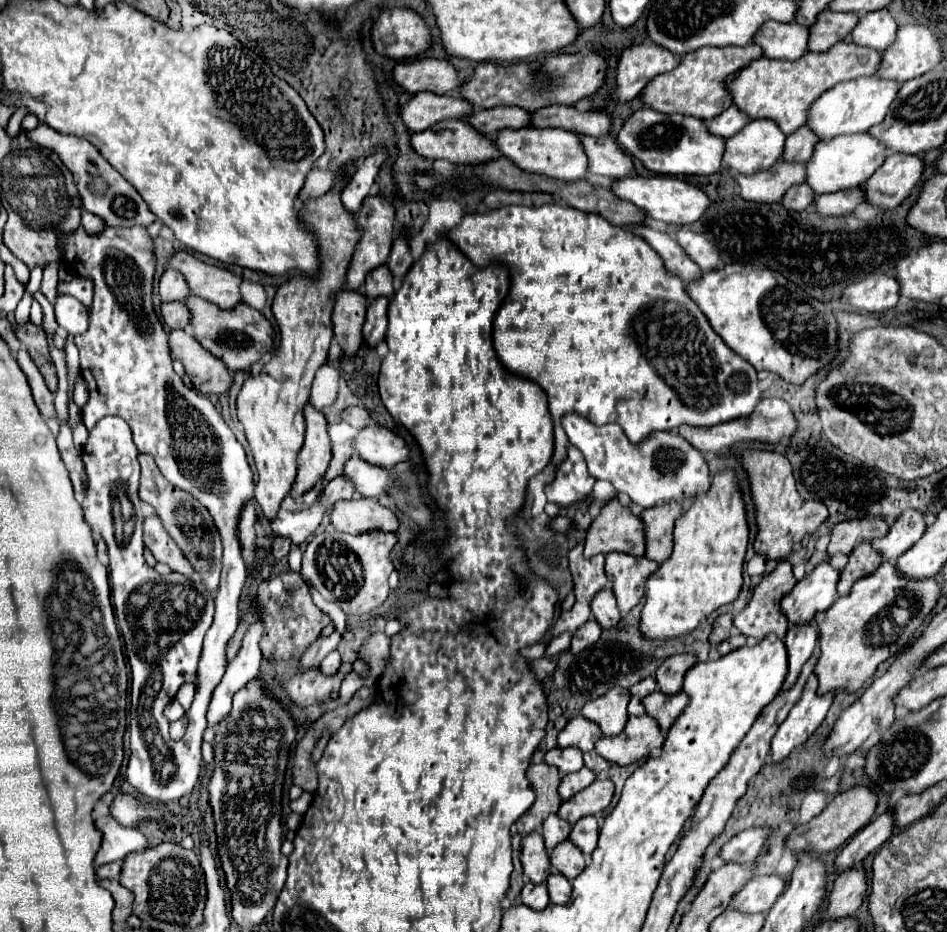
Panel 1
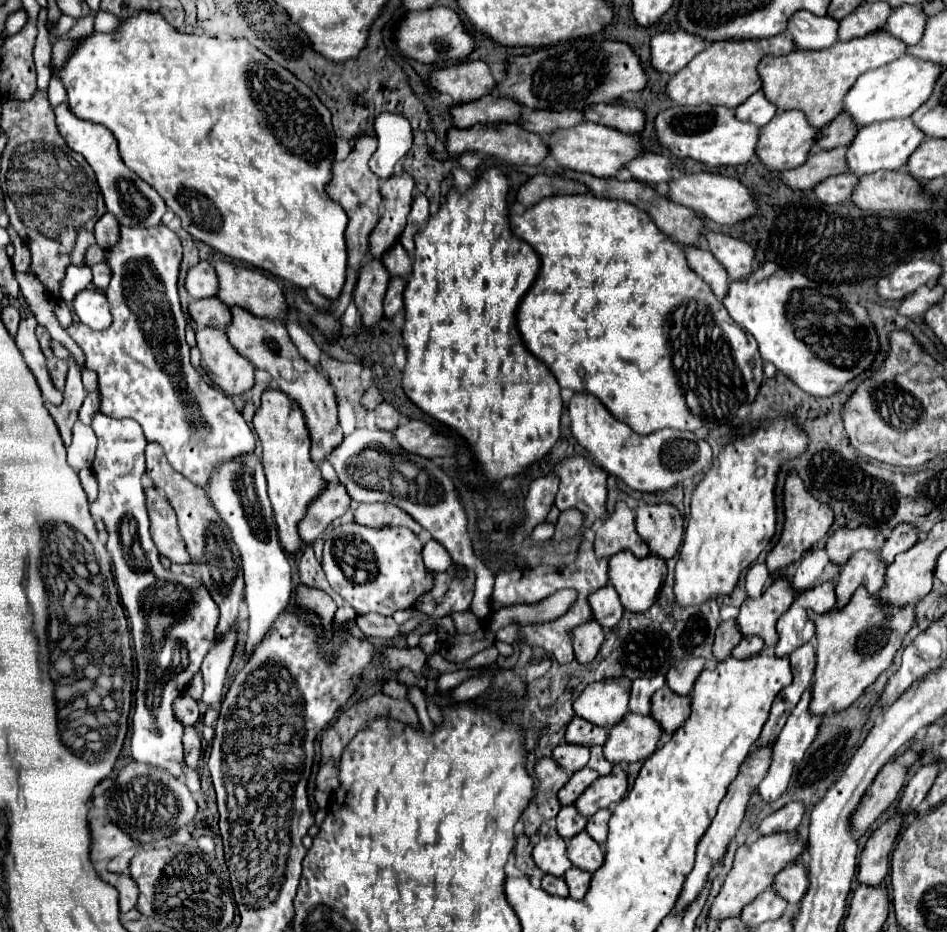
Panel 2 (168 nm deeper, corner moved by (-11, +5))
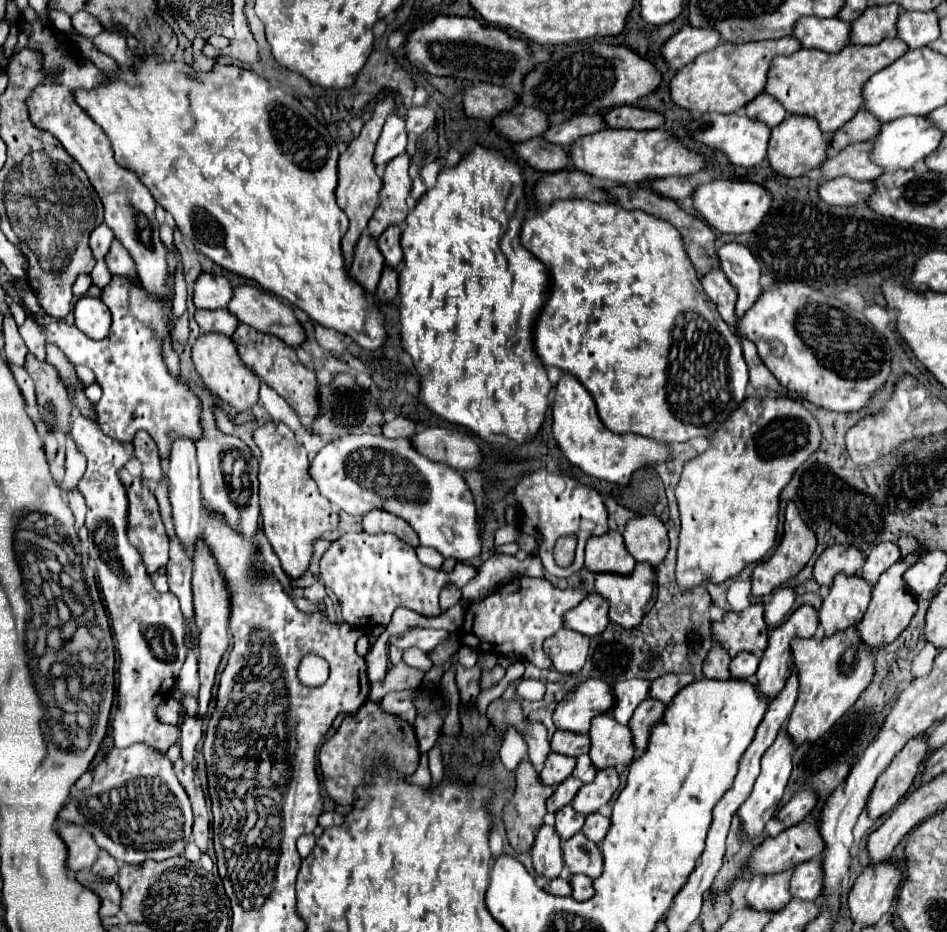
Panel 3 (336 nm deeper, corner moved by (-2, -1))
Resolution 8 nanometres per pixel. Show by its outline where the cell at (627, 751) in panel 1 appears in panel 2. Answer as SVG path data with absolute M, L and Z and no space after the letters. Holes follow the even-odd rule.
M627 712L623 722L617 722L607 736L603 756L613 764L637 762L649 758L657 750L661 738L661 726L651 716L639 716Z

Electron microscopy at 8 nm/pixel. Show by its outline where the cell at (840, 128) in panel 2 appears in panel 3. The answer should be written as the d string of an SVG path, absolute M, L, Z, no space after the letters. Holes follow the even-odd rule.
M860 110L848 124L844 124L842 128L838 128L838 130L832 134L832 138L830 138L830 148L832 148L832 152L840 152L840 150L846 148L848 144L872 140L878 130L880 130L878 120L876 120L872 114Z

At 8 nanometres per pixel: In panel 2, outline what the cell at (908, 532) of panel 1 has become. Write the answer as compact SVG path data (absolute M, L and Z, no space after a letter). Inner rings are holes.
M899 524L899 526L893 528L893 532L887 538L885 546L881 548L879 556L885 564L891 564L897 554L909 550L915 542L917 542L917 528L909 526L909 524Z

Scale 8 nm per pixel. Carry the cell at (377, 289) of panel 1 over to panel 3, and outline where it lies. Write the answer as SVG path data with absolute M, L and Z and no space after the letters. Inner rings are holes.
M390 226L380 238L378 238L378 250L382 252L386 266L398 268L402 262L402 248L400 248L400 228Z

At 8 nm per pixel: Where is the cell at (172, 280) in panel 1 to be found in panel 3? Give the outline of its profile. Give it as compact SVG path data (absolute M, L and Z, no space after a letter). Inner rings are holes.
M202 272L194 282L194 294L192 300L196 308L226 308L226 304L232 298L232 284L224 276L214 276L208 272Z

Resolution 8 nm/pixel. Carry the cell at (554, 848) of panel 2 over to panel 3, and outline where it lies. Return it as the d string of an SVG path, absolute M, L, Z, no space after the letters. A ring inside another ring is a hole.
M544 824L540 828L530 854L532 854L532 864L534 864L536 874L548 880L560 876L562 866L564 866L562 848L560 848L560 838L552 826Z

